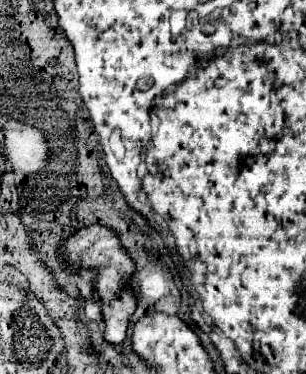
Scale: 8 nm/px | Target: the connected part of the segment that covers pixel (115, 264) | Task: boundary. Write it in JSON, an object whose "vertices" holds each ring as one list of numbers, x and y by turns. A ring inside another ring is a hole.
{"vertices":[[93,224,87,228,77,230,71,238,67,238,61,246,65,258,69,262,73,262,75,266,83,266,83,268,97,268,99,270,99,278,97,278,97,292,103,300,103,318,105,318,105,340,111,344,123,344,125,336,127,336,127,328,129,328,129,320,137,308,137,298,135,292,131,288,131,276,135,274,135,262,129,256,129,252,123,248,119,234,107,226,101,224]]}

